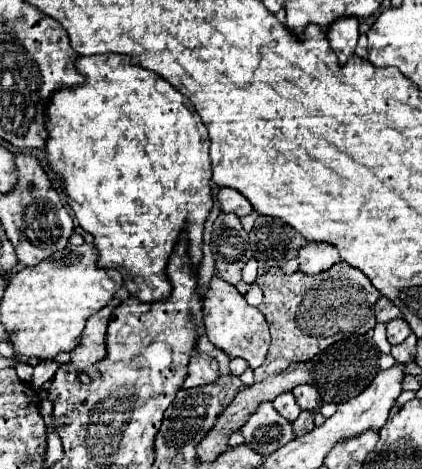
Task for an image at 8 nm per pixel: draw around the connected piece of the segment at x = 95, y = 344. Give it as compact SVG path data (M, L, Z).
M114 297L106 307L102 307L96 315L92 315L86 321L84 333L80 337L80 345L71 351L70 362L75 369L86 369L86 365L92 365L96 361L100 361L100 357L104 357L104 335L106 335L106 325L108 319L114 311L114 307L120 305L120 299Z

